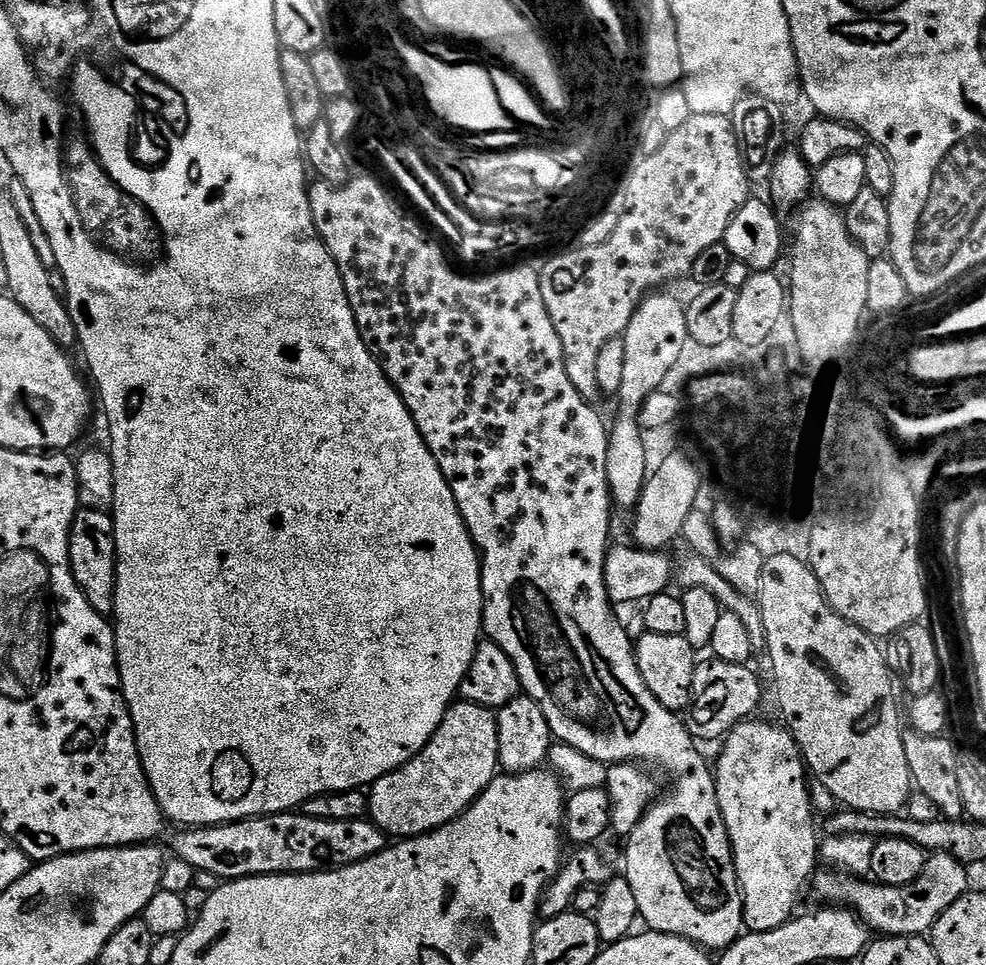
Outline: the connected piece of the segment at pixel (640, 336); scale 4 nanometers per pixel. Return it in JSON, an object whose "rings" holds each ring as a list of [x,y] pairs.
{"rings":[[[649,294],[638,306],[630,326],[623,332],[622,339],[626,346],[626,367],[624,367],[624,376],[618,403],[620,403],[620,417],[616,420],[616,425],[611,425],[608,433],[608,453],[606,454],[606,478],[613,505],[617,509],[628,508],[635,509],[636,503],[640,501],[640,495],[644,489],[650,475],[650,464],[648,468],[648,448],[644,445],[645,433],[642,431],[642,424],[637,417],[640,415],[640,409],[644,402],[657,395],[664,384],[664,379],[676,368],[676,363],[680,360],[680,355],[684,352],[684,347],[689,347],[688,327],[686,326],[685,305],[679,304],[672,296],[660,296],[664,294]]]}

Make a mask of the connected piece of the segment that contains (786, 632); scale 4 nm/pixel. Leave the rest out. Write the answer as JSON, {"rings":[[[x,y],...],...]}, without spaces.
{"rings":[[[790,553],[778,554],[776,557],[770,557],[765,559],[764,565],[762,566],[762,576],[761,576],[761,590],[758,597],[758,603],[760,605],[760,613],[762,614],[762,622],[766,626],[766,638],[768,639],[768,647],[766,649],[766,656],[772,659],[772,676],[776,679],[776,700],[780,703],[780,712],[784,715],[783,723],[786,725],[786,729],[793,736],[794,742],[797,744],[797,749],[800,752],[800,756],[803,758],[806,765],[807,771],[811,773],[814,777],[815,783],[821,784],[827,790],[830,790],[830,794],[834,796],[836,801],[838,801],[845,809],[851,810],[853,812],[871,812],[873,814],[896,814],[901,811],[907,805],[909,796],[912,795],[914,791],[914,785],[912,783],[912,775],[910,774],[910,766],[906,766],[906,750],[904,749],[904,738],[902,735],[902,727],[900,728],[900,720],[902,724],[902,708],[896,705],[896,692],[892,689],[892,684],[894,685],[894,673],[891,668],[888,667],[888,662],[885,653],[882,648],[879,648],[877,641],[873,637],[869,636],[868,633],[862,631],[858,626],[854,626],[850,621],[842,619],[841,616],[835,612],[832,607],[828,605],[828,599],[824,597],[824,591],[822,586],[818,582],[818,578],[814,575],[811,567],[801,557],[793,556]]]}

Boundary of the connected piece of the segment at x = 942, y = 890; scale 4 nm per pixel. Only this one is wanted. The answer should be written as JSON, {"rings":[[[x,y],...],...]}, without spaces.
{"rings":[[[937,852],[928,856],[922,874],[918,874],[918,878],[913,884],[886,888],[864,878],[853,878],[850,875],[841,874],[836,870],[825,870],[826,872],[820,870],[814,877],[814,888],[816,884],[816,896],[820,902],[828,906],[843,906],[855,912],[873,933],[879,934],[881,937],[924,936],[931,933],[938,918],[942,914],[946,914],[946,910],[950,910],[950,906],[954,906],[954,902],[958,902],[958,898],[962,898],[969,892],[968,872],[964,868],[967,868],[965,861],[954,859],[949,852]]]}

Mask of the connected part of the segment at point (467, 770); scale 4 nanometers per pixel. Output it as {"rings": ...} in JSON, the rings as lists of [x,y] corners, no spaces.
{"rings":[[[453,703],[434,738],[410,762],[378,778],[368,792],[368,816],[388,838],[433,832],[457,820],[498,775],[498,726],[491,708]]]}

